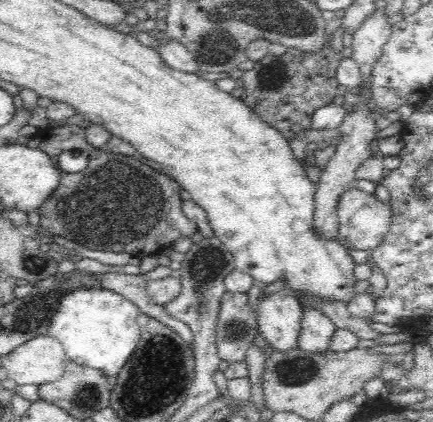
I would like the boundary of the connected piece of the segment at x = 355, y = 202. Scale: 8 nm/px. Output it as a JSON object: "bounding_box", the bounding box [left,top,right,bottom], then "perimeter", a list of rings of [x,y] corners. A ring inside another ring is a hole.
{"bounding_box":[337,182,391,251],"perimeter":[[[354,182],[349,184],[339,196],[337,204],[339,234],[337,240],[348,249],[372,251],[381,244],[387,234],[391,220],[390,203],[384,204],[367,192],[363,192]]]}

